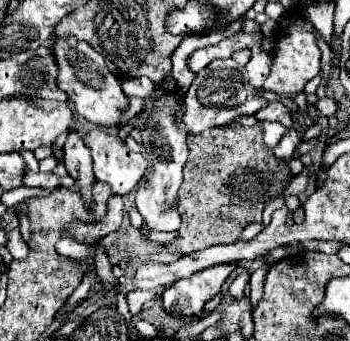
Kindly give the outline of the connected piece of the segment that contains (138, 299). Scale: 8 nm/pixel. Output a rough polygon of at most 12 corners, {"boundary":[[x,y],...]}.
{"boundary":[[167,289],[135,290],[126,295],[132,315]]}

